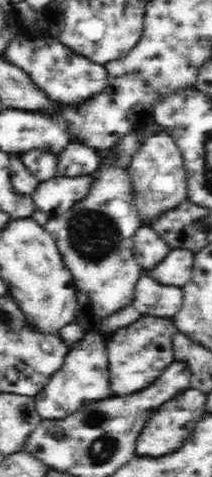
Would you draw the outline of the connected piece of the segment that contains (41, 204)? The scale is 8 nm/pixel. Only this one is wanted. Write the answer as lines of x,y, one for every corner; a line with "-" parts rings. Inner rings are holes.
93,175
80,177
59,177
41,182
32,193
36,209
44,211
47,217
56,217
71,209
83,199
95,183

